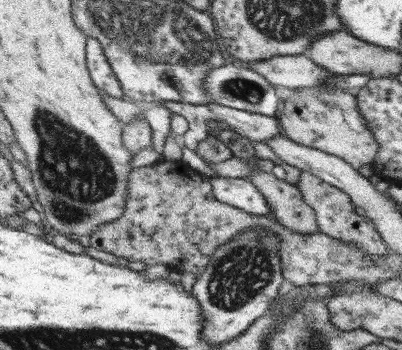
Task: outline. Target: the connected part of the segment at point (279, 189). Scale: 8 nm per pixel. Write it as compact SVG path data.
M253 170L249 180L268 199L276 218L293 231L302 234L316 234L320 231L316 211L303 197L297 186L277 179L273 173Z

